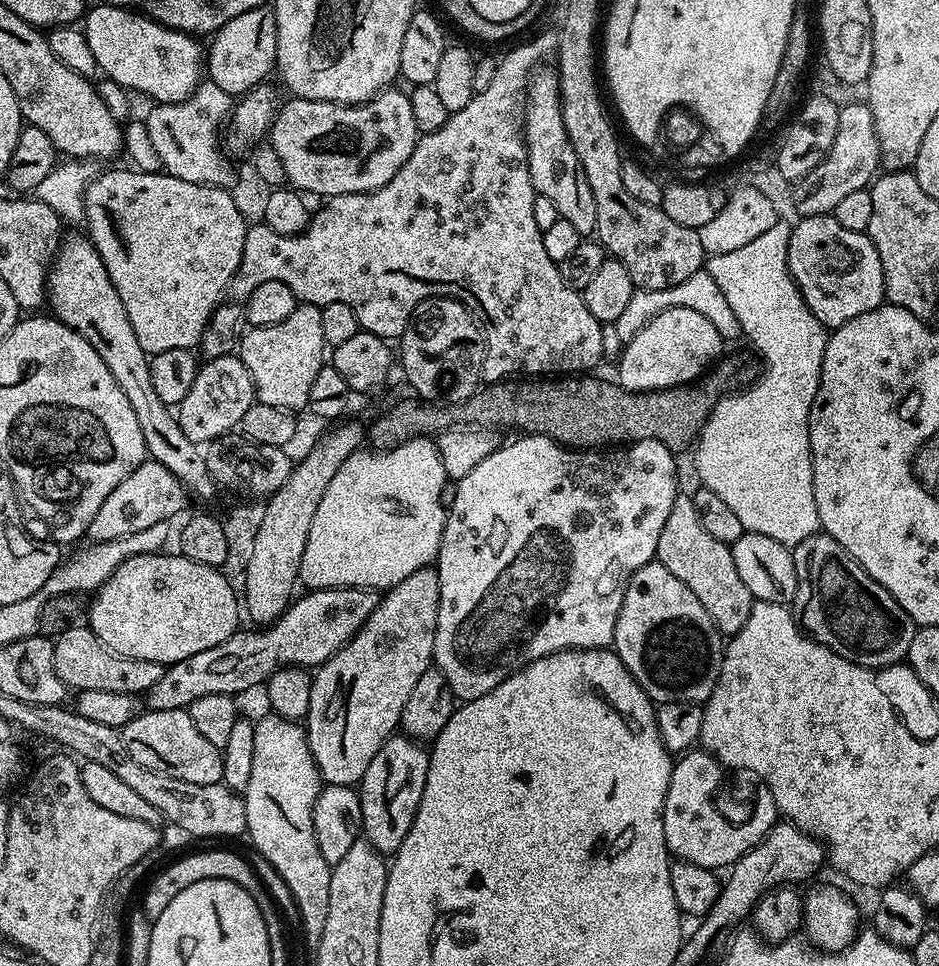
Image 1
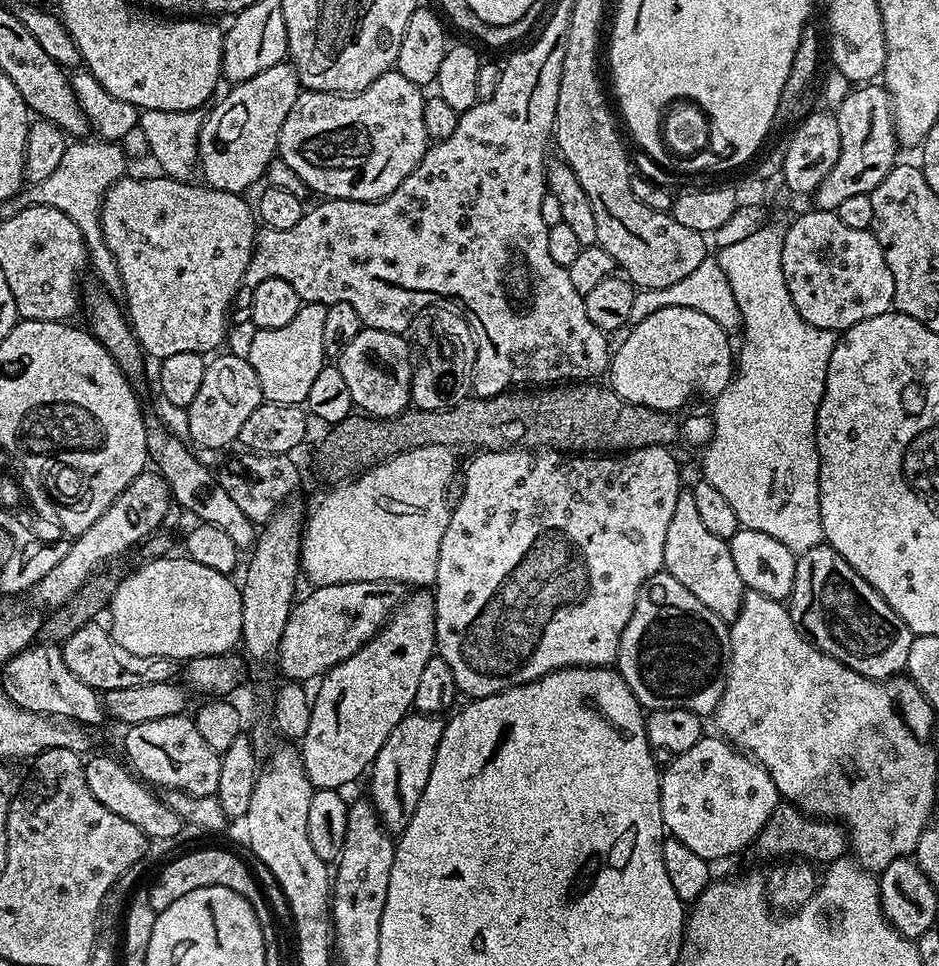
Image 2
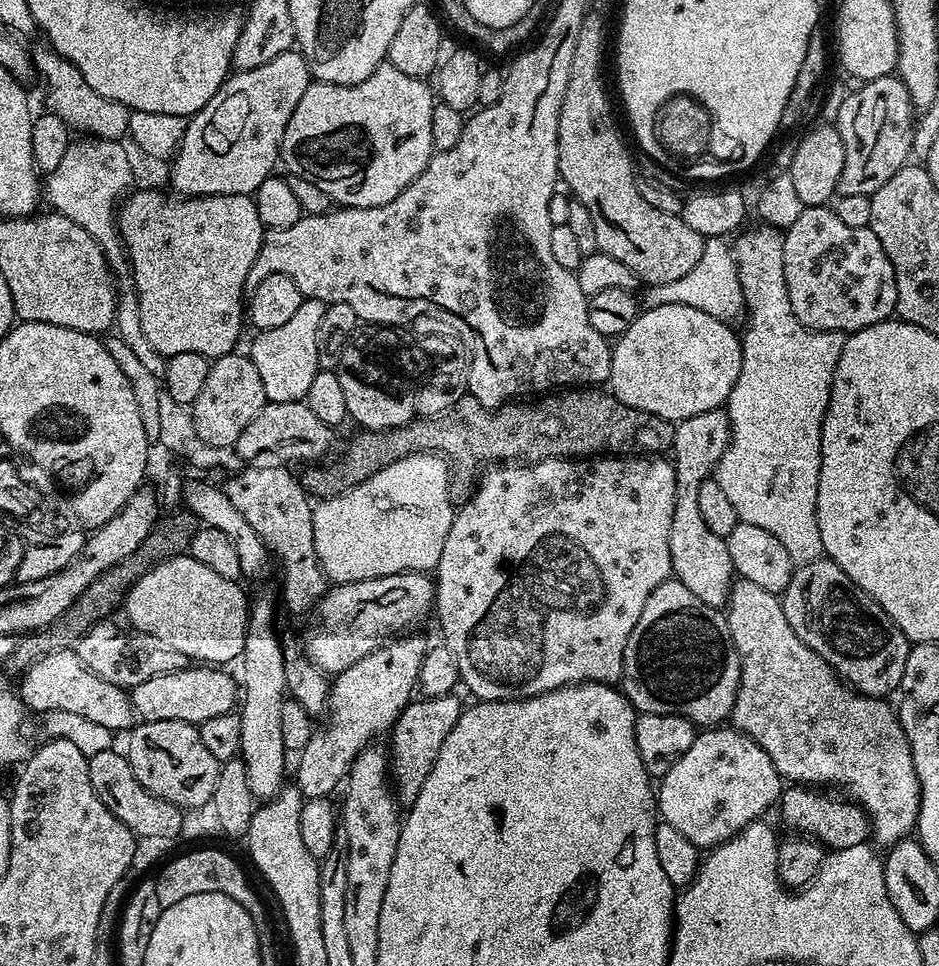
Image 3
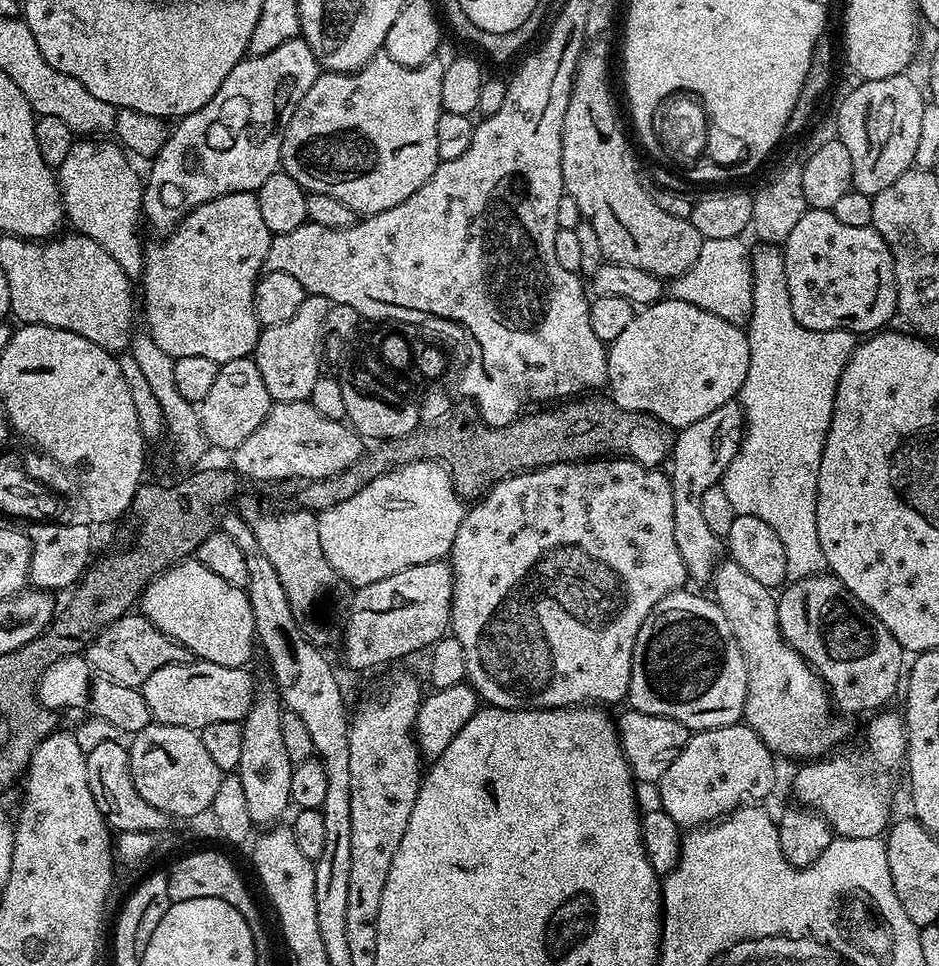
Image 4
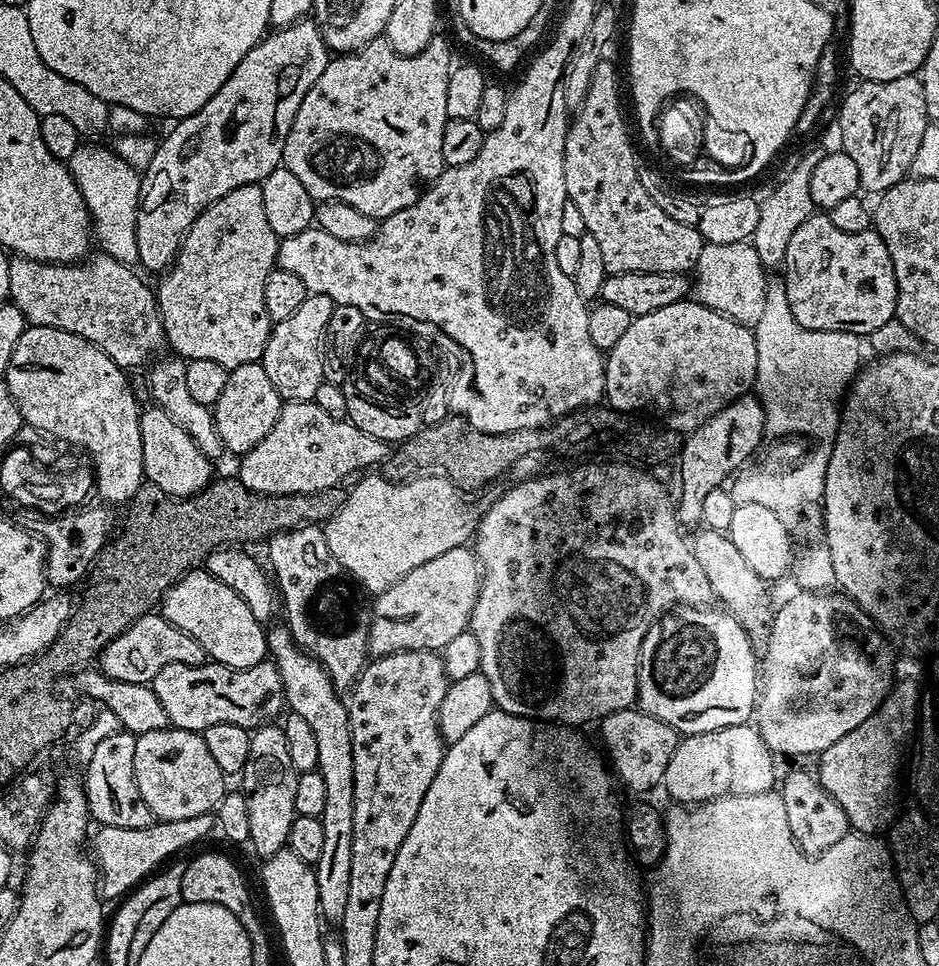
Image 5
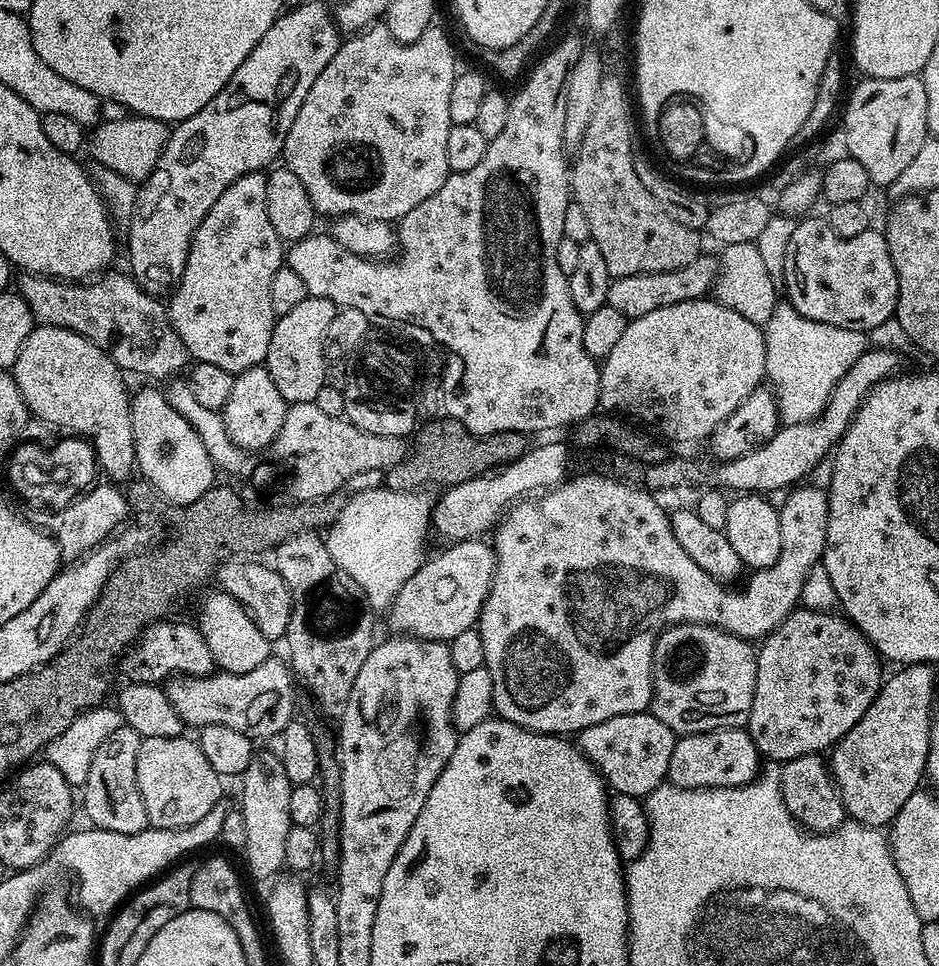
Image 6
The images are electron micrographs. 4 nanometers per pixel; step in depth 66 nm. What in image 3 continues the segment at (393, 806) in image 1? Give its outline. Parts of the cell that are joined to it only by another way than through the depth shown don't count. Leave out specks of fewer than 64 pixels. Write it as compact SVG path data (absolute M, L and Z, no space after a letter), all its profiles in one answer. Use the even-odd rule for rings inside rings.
M453 694L414 700L393 724L390 730L390 780L401 805L410 806L418 798L418 790L422 790L422 782L426 782L426 774L430 774L430 766L434 766L442 743L461 716L464 706L457 698Z

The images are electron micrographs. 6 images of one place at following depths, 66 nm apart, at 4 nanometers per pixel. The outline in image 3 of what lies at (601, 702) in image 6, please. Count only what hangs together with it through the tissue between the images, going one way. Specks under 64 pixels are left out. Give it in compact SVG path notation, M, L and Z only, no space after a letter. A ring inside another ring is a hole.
M604 454L599 458L553 458L551 460L540 460L537 464L527 462L504 462L499 466L492 466L488 473L485 471L479 477L478 487L466 503L452 517L450 534L446 534L446 542L442 546L442 558L437 562L434 569L434 583L436 586L436 603L434 605L434 616L440 619L440 628L444 631L443 643L458 658L458 670L460 671L460 684L468 687L476 695L477 701L482 700L525 700L531 696L541 696L550 690L565 688L568 684L610 684L615 685L624 674L624 655L626 654L626 642L630 638L630 630L638 622L642 614L642 606L646 606L646 598L662 581L672 576L672 563L670 562L670 522L674 518L674 494L676 493L676 466L668 458L645 458L640 454Z

